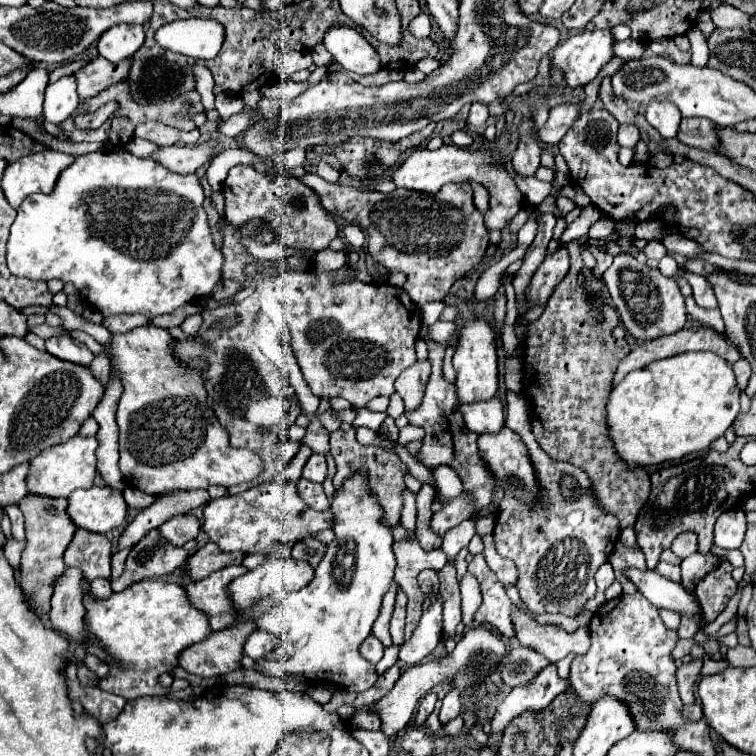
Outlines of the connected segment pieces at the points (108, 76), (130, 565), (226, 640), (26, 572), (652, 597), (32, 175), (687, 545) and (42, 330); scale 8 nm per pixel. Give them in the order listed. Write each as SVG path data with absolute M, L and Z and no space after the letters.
M98 56L84 70L80 70L76 74L80 100L92 98L98 92L102 92L104 88L128 78L128 68L132 68L132 58L120 60L120 64L112 64L112 62L104 60L102 56Z
M154 528L130 550L124 574L112 582L112 590L120 592L134 582L172 574L186 560L188 552L168 544L168 540L164 540L164 536L160 536L160 532Z
M240 622L226 630L212 632L208 640L202 640L180 654L180 666L200 678L224 676L234 672L244 656L246 638L258 630L256 622Z
M26 496L22 502L20 502L20 510L26 518L26 550L22 552L22 590L26 594L26 600L28 600L28 594L34 596L34 604L36 608L32 606L32 610L42 616L44 612L50 610L50 598L52 598L52 592L54 592L54 582L56 578L66 570L66 564L64 564L64 552L68 548L68 542L72 540L72 536L76 534L76 524L72 524L68 520L68 512L66 512L66 498L46 498L46 496Z
M630 568L624 574L640 588L644 598L648 602L652 602L656 608L672 610L672 612L678 612L680 616L688 616L688 618L698 618L700 630L706 628L708 622L704 620L700 600L696 600L696 594L688 592L682 584L666 580L660 574L656 574L654 570L640 572L636 568Z
M46 148L44 152L28 154L8 164L2 178L2 190L12 208L18 208L22 200L32 192L50 194L54 190L60 172L68 168L74 162L74 158L76 156L72 154Z
M682 532L674 542L672 542L672 552L678 558L686 558L696 552L696 534L694 532Z
M40 324L40 326L34 326L34 328L28 328L28 332L34 332L40 338L50 338L50 336L56 336L56 334L68 334L64 328L50 328L48 324Z

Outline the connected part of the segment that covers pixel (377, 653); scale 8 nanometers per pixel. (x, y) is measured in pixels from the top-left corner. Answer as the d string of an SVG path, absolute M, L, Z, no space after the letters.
M370 634L370 636L360 644L360 654L362 654L368 662L372 662L372 664L378 664L378 660L382 658L382 652L384 652L384 646L382 646L382 642L380 642L374 634Z

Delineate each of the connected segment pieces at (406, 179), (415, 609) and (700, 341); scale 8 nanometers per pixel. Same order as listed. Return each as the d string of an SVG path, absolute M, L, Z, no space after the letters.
M444 144L438 150L416 150L406 158L406 162L394 170L392 180L398 188L408 188L416 192L428 192L436 194L444 184L448 182L478 182L488 188L490 194L490 206L484 212L484 224L490 230L502 230L510 224L510 220L526 206L526 196L518 190L512 176L502 166L504 162L504 150L494 146L484 148L458 148L454 144Z
M394 542L394 554L396 554L394 580L408 596L406 628L404 628L404 640L408 640L418 626L424 602L424 592L420 590L416 576L420 570L426 568L440 570L446 564L447 557L440 548L431 551L422 550L418 542Z
M694 326L694 328L684 328L680 332L674 332L670 336L664 336L664 338L656 338L656 340L650 340L642 346L638 346L636 350L632 350L618 366L616 370L616 376L614 376L614 386L632 370L636 368L644 368L648 366L650 362L654 360L660 360L660 358L668 358L668 356L674 356L674 354L680 354L680 352L694 352L694 350L710 350L710 352L716 352L718 356L722 356L728 364L734 364L736 360L740 360L740 352L736 348L736 344L732 344L732 340L726 340L728 336L726 334L720 334L716 332L714 328L708 328L708 326Z

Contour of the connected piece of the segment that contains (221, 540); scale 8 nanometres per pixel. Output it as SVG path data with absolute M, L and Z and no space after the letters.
M300 442L298 454L284 466L282 472L274 474L272 480L262 482L242 494L222 496L218 500L210 500L204 508L204 532L216 542L224 552L246 552L246 554L274 554L288 542L296 542L316 534L324 528L332 526L332 514L316 512L306 508L302 498L296 492L296 482L302 476L302 468L312 450Z

